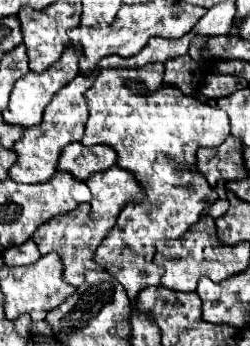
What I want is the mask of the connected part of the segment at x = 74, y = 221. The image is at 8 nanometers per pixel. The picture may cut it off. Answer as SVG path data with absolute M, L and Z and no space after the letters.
M111 166L105 172L91 174L85 180L85 184L89 186L89 190L93 194L93 198L87 206L81 204L75 210L71 210L69 214L63 214L61 218L57 216L53 222L43 224L37 230L37 234L33 234L33 242L37 244L37 248L43 256L49 252L59 254L61 264L63 264L63 278L71 286L79 286L83 282L87 270L101 270L99 266L95 266L95 260L93 260L93 254L95 254L97 246L101 244L101 238L105 238L109 228L113 228L113 222L117 220L121 206L125 206L131 200L139 202L141 194L143 194L141 186L135 182L131 172L121 170L119 166Z

